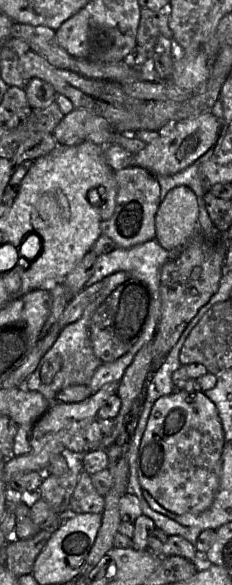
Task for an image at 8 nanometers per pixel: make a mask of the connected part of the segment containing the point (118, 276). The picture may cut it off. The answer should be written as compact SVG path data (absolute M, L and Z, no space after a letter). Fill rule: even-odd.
M119 271L110 276L105 277L102 280L103 287L101 291L99 292L98 296L96 297L96 299L87 305L81 317L78 320L66 325L64 328L61 329L53 345L40 359L35 370L23 383L23 387L25 389L28 389L31 391L34 390L41 393L50 403L52 401L57 400L56 399L57 393L68 386L72 386L72 385L88 386L89 385L91 378L93 377L96 369L101 364L103 364L95 356L92 343L89 337L89 327L90 327L91 318L94 312L105 301L105 299L111 294L111 292L129 278L131 277L128 273L124 271ZM56 355L59 355L62 358L61 368L54 376L52 382L50 384L45 384L40 379L41 367L45 361L48 361L50 358Z

